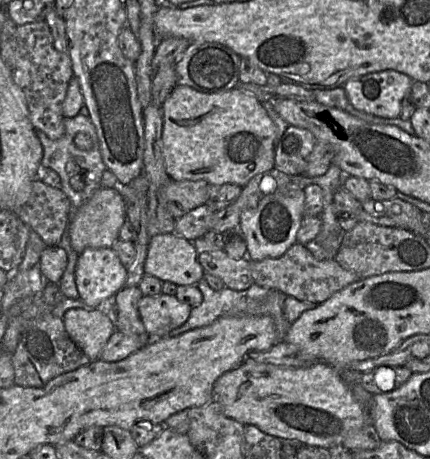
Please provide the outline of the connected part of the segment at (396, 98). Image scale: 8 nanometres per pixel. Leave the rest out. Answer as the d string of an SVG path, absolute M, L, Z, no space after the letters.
M384 70L349 80L343 89L355 109L392 119L399 117L402 100L410 93L412 84L412 79L405 74Z

